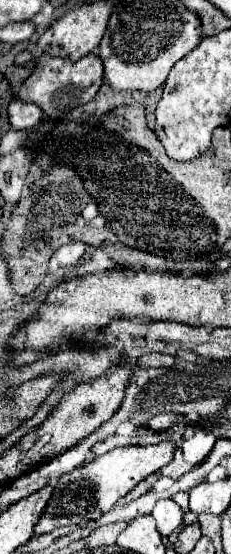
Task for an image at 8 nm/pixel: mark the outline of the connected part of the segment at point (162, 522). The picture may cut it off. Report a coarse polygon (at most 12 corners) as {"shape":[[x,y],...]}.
{"shape":[[170,498],[158,500],[152,510],[162,536],[182,524],[182,510]]}

